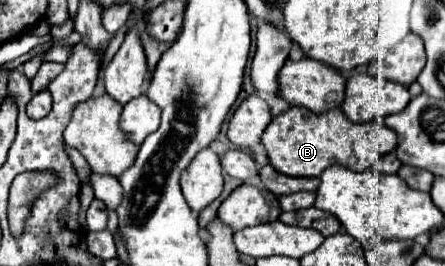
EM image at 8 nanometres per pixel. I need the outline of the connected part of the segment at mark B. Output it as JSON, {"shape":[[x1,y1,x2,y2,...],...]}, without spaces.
{"shape":[[290,107,288,111,272,117,270,125,262,133,262,143,274,169,284,171,290,177,320,177,326,167,336,163,350,167,352,171,372,167,380,155,396,149,396,133,380,121,352,123,340,107,320,115,300,115,300,107]]}

